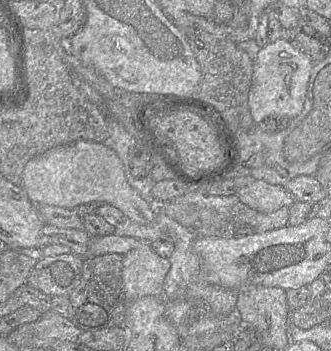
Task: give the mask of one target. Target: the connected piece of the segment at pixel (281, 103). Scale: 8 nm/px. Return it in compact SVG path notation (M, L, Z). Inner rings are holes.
M282 37L262 47L254 61L248 106L254 124L267 117L279 117L284 124L298 116L304 106L313 61Z

